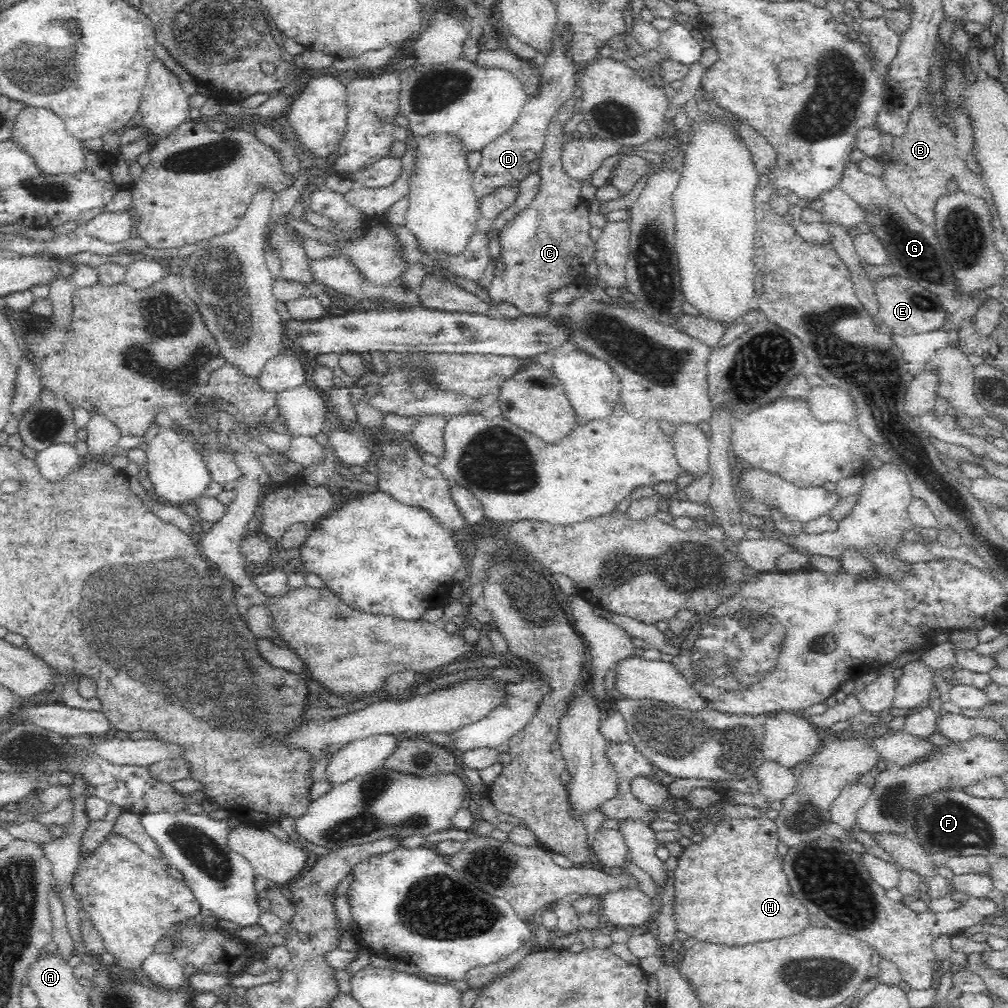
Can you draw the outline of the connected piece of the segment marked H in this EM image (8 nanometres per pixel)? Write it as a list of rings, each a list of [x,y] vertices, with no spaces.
[[[730,818],[730,820],[720,820],[716,822],[715,831],[711,836],[704,838],[701,842],[694,842],[682,850],[682,854],[677,858],[674,880],[674,924],[678,930],[688,934],[689,938],[697,941],[709,943],[722,943],[727,945],[743,945],[756,941],[772,940],[783,936],[793,935],[802,932],[807,926],[810,926],[810,911],[793,896],[792,887],[788,882],[788,875],[783,871],[782,859],[778,854],[779,838],[777,833],[777,824],[770,818]]]

